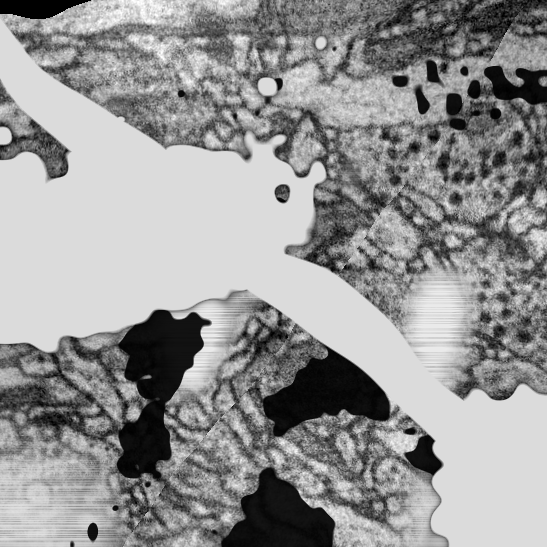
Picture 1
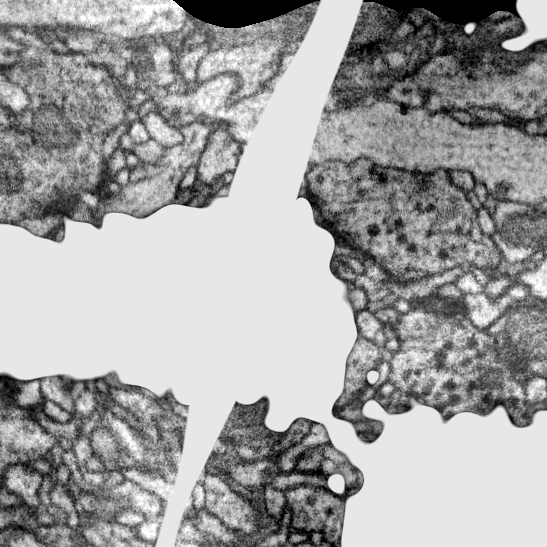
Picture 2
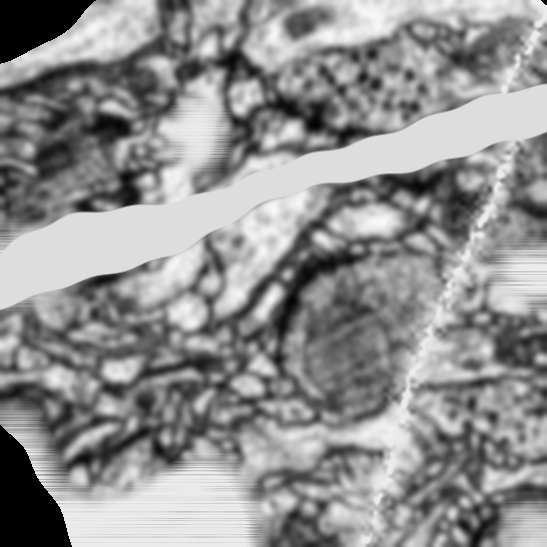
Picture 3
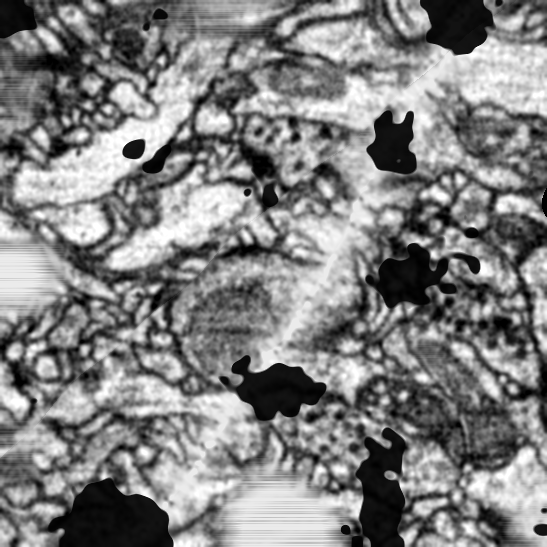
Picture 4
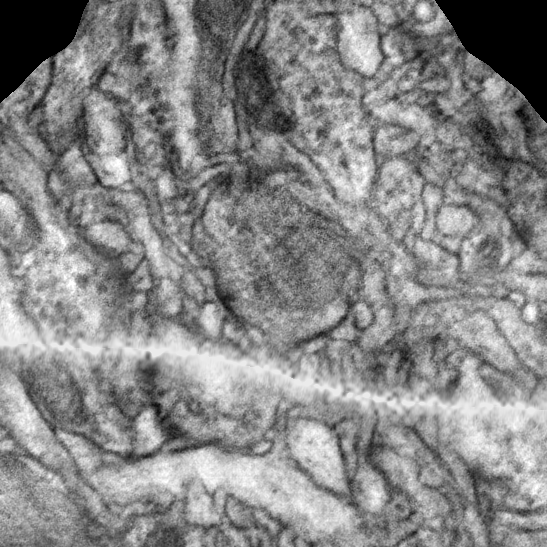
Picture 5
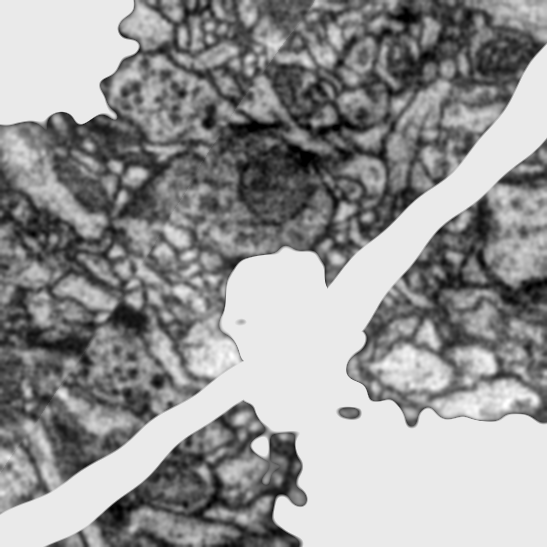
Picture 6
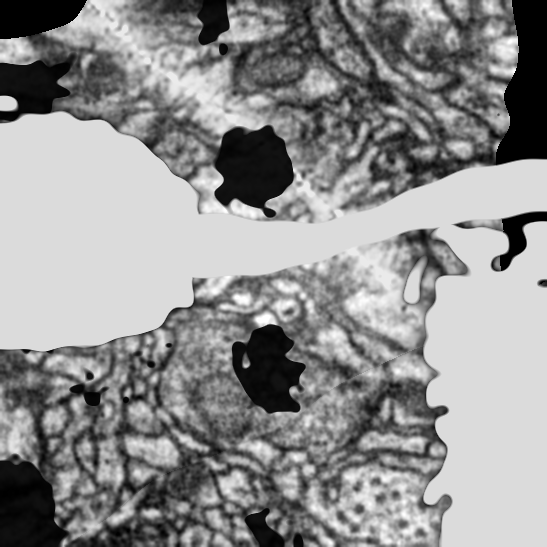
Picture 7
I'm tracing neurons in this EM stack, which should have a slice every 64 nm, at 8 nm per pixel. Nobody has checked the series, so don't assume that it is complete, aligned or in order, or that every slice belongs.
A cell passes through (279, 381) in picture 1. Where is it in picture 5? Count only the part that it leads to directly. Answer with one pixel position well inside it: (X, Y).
(287, 268)

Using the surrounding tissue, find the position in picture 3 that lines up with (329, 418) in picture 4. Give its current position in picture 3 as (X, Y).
(477, 397)

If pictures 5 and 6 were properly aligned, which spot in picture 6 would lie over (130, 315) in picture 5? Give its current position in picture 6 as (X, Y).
(172, 340)

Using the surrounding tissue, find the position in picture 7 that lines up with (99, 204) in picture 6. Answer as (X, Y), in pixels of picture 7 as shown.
(408, 390)

